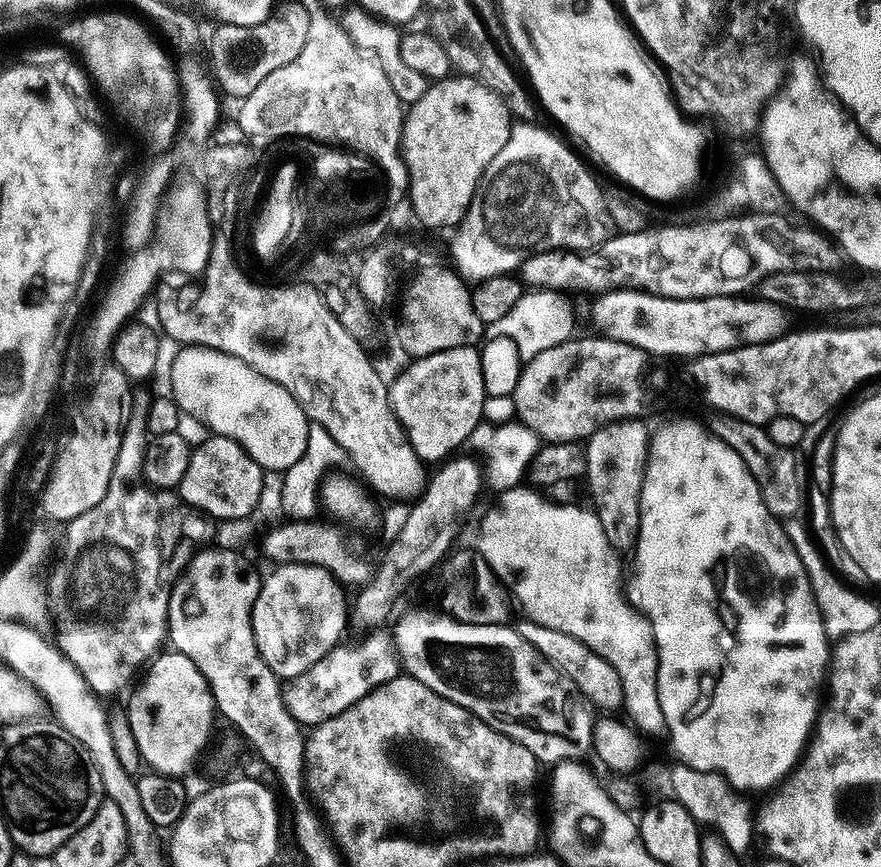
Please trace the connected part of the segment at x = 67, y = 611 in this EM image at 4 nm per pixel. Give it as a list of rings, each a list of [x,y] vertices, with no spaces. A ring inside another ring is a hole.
[[[139,472],[112,475],[102,500],[86,510],[86,514],[67,521],[60,557],[56,565],[54,560],[52,577],[46,580],[47,587],[49,584],[60,592],[72,592],[73,606],[80,612],[88,612],[84,620],[76,620],[75,610],[68,604],[62,605],[56,612],[56,644],[68,662],[79,670],[93,693],[101,698],[126,687],[132,668],[147,665],[165,647],[168,634],[172,555],[180,540],[180,516],[176,513],[178,496],[172,490],[153,490],[141,480]]]

